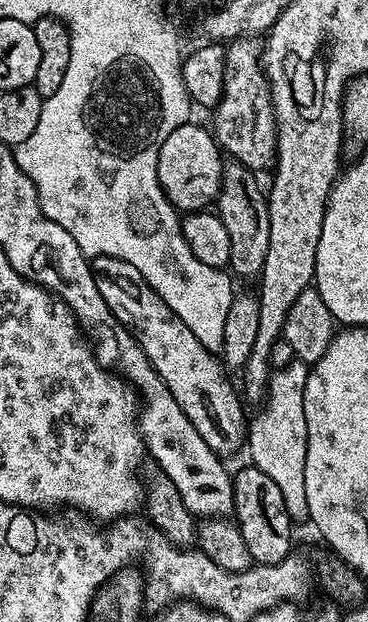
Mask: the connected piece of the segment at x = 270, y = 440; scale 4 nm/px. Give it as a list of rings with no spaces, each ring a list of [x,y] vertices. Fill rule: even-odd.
[[[293,360],[286,367],[275,370],[268,378],[268,387],[264,391],[264,400],[259,406],[260,414],[251,418],[246,429],[246,450],[250,456],[251,464],[258,467],[269,479],[278,486],[282,495],[282,503],[286,503],[286,511],[293,522],[308,521],[308,504],[306,503],[306,411],[304,410],[304,388],[308,378],[309,366],[303,361]]]

